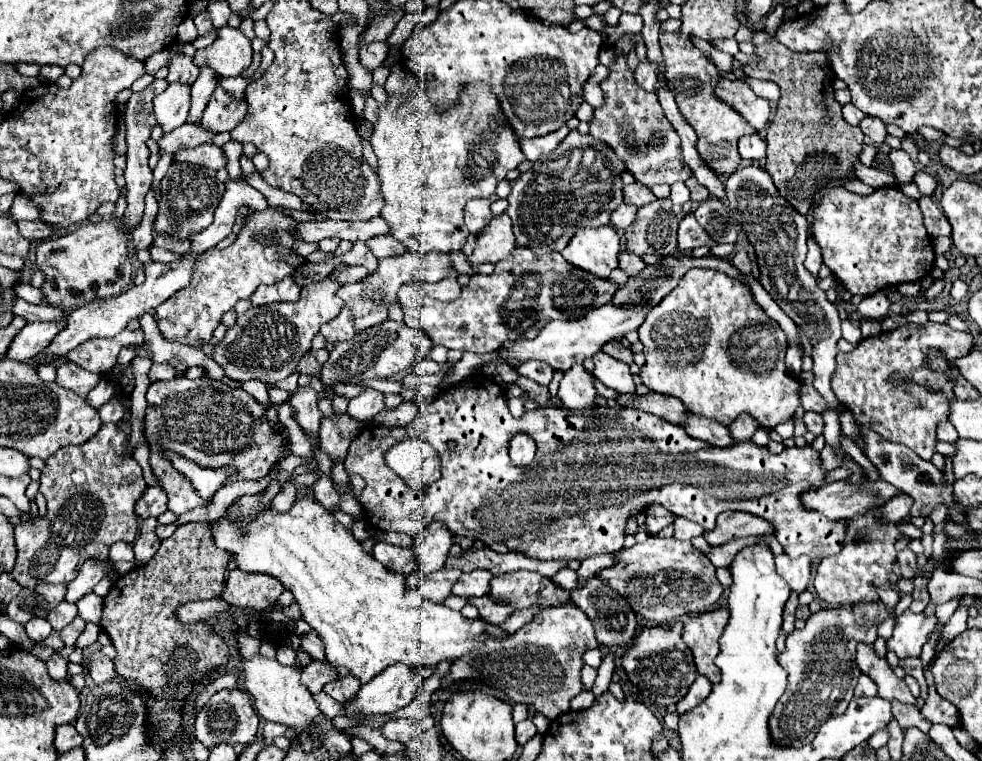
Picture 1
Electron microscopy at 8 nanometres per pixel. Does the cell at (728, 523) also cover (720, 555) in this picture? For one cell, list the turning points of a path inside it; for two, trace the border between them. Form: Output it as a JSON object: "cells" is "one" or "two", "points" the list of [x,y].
{"cells":"two","points":[[703,535],[706,543],[710,544],[710,547],[721,546],[731,540],[747,537],[759,536],[762,539]]}

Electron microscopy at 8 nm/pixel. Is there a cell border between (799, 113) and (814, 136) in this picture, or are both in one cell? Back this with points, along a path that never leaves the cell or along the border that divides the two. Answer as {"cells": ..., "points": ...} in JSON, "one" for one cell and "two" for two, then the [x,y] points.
{"cells":"one","points":[[809,125]]}

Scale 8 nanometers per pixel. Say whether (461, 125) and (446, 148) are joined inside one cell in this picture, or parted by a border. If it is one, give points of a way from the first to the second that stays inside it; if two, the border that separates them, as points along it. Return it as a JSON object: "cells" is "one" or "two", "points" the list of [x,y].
{"cells":"one","points":[[455,139]]}

